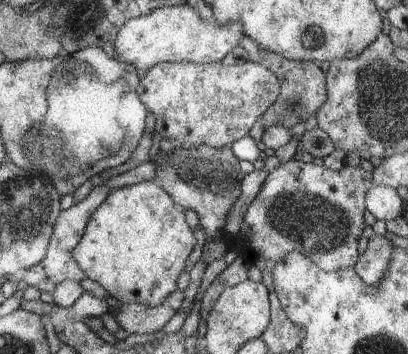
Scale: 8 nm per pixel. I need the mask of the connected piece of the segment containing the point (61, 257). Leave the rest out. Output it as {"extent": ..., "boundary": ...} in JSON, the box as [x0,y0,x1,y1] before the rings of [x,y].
{"extent":[19,184,110,294],"boundary":[[[104,184],[93,187],[85,200],[81,200],[81,202],[77,202],[77,204],[71,206],[69,209],[63,209],[60,212],[57,221],[54,223],[52,236],[48,245],[48,253],[45,258],[19,277],[25,281],[28,287],[37,288],[41,293],[50,292],[52,294],[57,284],[60,284],[63,280],[68,279],[79,283],[85,277],[83,270],[78,268],[77,262],[73,259],[72,251],[81,241],[84,229],[89,223],[93,212],[105,201],[105,198],[110,194],[110,190]]]}

